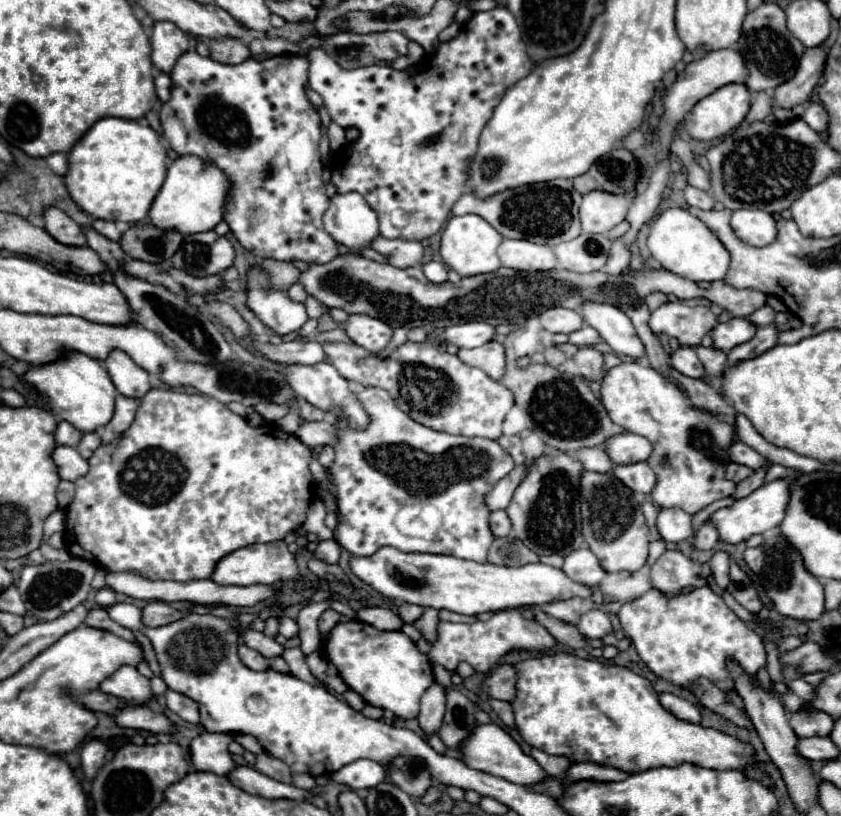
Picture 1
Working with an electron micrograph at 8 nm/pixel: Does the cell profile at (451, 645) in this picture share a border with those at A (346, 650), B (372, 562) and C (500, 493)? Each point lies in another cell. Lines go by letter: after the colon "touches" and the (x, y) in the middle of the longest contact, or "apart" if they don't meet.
A: touches (429, 658)
B: touches (508, 609)
C: apart

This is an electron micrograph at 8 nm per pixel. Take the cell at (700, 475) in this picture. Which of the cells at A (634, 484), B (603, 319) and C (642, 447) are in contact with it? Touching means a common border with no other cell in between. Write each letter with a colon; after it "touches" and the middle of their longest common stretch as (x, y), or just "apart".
A: touches (654, 474)
B: touches (633, 360)
C: touches (643, 437)

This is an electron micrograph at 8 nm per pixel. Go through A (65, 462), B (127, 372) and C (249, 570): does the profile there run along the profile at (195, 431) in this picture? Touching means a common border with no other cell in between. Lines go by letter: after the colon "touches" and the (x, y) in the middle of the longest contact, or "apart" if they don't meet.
A: touches (85, 474)
B: touches (146, 393)
C: touches (239, 549)

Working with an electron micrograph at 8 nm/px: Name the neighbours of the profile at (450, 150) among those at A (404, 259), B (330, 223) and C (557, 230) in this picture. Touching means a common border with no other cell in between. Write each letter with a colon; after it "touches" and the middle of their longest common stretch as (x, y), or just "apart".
A: touches (398, 237)
B: touches (367, 205)
C: touches (457, 200)

